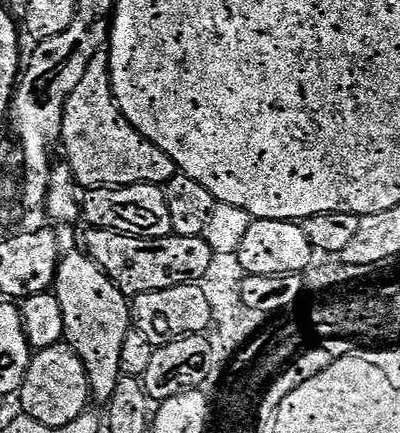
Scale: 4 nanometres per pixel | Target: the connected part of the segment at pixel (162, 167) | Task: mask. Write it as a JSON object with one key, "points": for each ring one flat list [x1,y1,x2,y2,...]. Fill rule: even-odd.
{"points":[[105,50,97,52,95,58,87,62,87,70,83,70,79,86,75,86,67,98,60,143,65,144,64,159,73,176,85,190,122,188,128,184,163,186,179,172,177,163,166,152,159,150,159,146,143,138,119,110,117,99,113,97,109,53]]}

